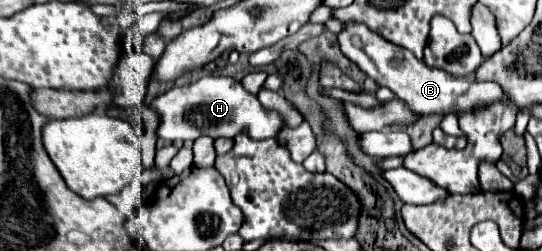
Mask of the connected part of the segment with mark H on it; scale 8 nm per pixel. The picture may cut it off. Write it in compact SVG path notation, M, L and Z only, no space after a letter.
M206 76L190 86L176 86L156 96L150 102L150 108L160 116L156 134L164 140L196 140L200 136L232 138L236 132L240 132L240 128L248 128L256 140L264 140L276 138L278 130L284 126L276 112L264 110L258 98L248 94L242 84L230 76Z

